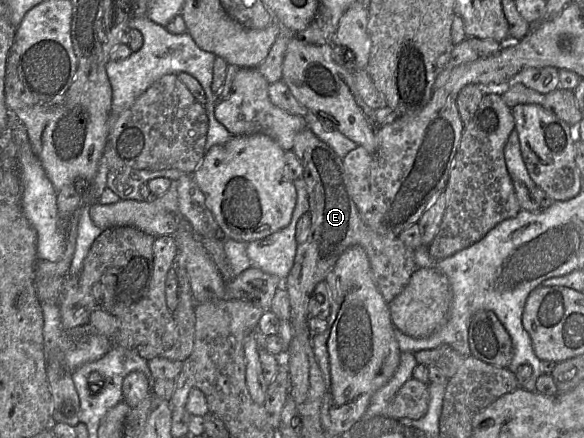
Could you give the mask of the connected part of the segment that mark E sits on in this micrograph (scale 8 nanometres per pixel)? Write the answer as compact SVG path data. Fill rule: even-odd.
M308 128L294 138L291 150L300 161L308 194L311 224L307 239L299 244L294 263L282 286L290 300L290 323L308 320L308 301L315 286L325 281L339 257L350 247L360 246L366 253L374 281L384 300L391 303L408 285L417 269L414 251L399 238L389 239L368 228L360 218L358 209L346 186L342 159Z

